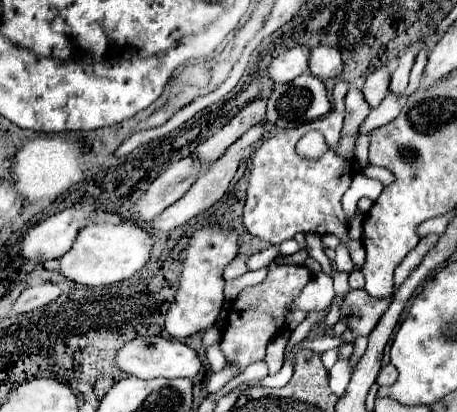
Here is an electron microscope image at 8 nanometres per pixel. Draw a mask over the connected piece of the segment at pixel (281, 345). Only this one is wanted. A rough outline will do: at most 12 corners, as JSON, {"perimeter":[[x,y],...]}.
{"perimeter":[[291,331],[277,335],[265,355],[269,375],[283,365],[283,351]]}

